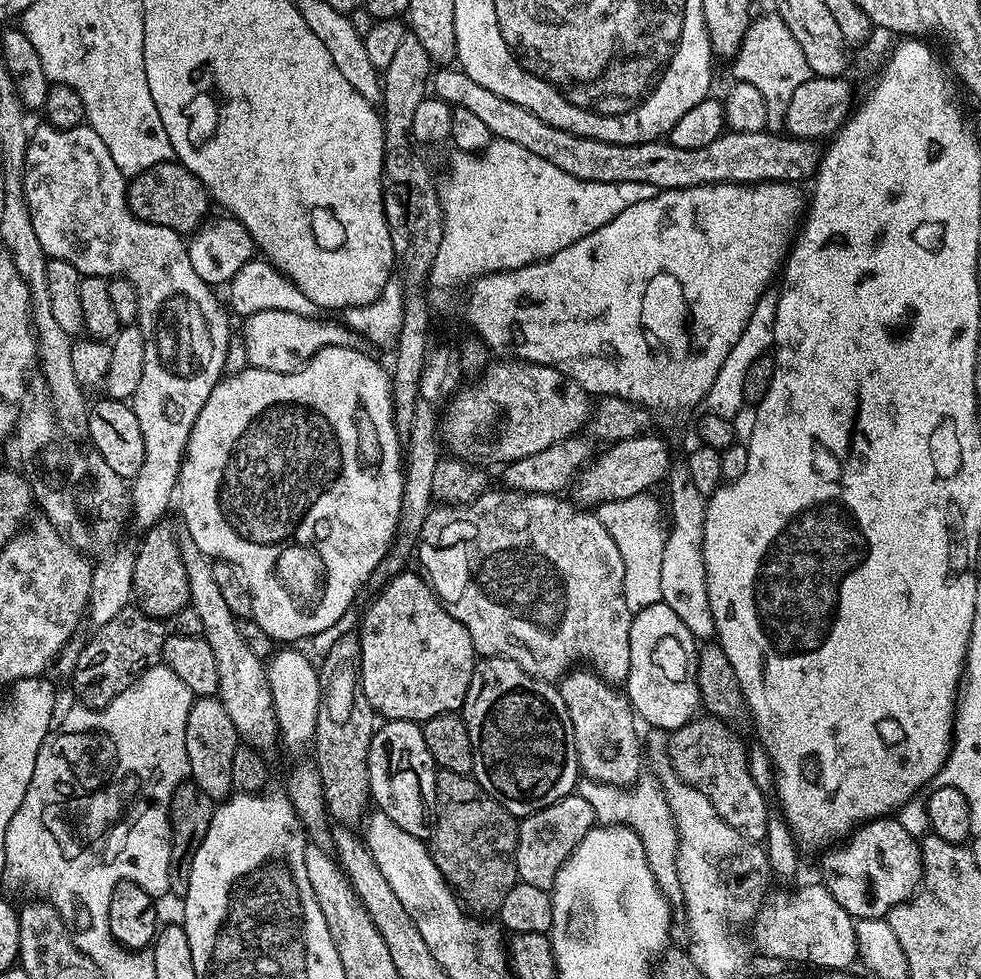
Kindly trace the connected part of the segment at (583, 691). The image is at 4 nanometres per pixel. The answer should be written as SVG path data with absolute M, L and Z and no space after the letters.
M579 668L569 670L558 687L570 714L580 771L597 784L631 786L642 775L640 736L636 733L638 717L623 691L603 680L594 670Z

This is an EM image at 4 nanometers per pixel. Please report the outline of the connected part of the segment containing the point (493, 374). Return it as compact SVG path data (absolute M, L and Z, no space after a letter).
M504 358L496 363L500 364L489 363L475 377L476 384L468 384L465 388L458 389L453 394L452 401L450 396L439 413L439 439L447 451L448 448L452 451L449 453L455 459L473 466L504 466L510 460L526 458L526 454L538 454L538 450L546 450L546 446L554 446L554 442L562 442L577 435L587 425L594 404L588 391L578 386L578 382L564 376L557 368L545 364L526 364L515 358Z

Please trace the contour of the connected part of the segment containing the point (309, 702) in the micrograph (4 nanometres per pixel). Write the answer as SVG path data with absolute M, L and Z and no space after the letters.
M284 646L281 650L273 651L266 664L268 685L270 686L270 698L274 702L274 718L276 730L281 741L284 740L292 748L304 748L313 743L316 738L316 723L318 722L318 710L320 709L320 674L315 663L311 664L300 652L295 652L295 647Z

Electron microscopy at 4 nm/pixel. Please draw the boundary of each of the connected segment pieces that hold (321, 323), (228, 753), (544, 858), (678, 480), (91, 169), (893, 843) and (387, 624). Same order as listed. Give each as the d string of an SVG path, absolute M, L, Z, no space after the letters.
M264 310L245 317L240 339L245 346L247 363L251 367L274 373L290 373L303 367L310 357L324 348L349 348L357 345L357 334L344 323L318 319L316 316L300 316L288 310Z
M216 696L193 699L190 714L186 718L186 754L190 758L191 779L214 802L223 802L233 795L230 769L234 763L234 750L238 737L226 706Z
M573 794L546 806L542 810L523 817L518 824L516 843L516 874L519 883L551 889L558 870L570 858L570 854L586 838L586 834L597 823L594 806L578 794Z
M687 471L669 472L666 477L667 484L670 527L666 546L662 550L662 594L660 598L666 606L670 606L671 610L678 614L695 641L708 642L716 636L716 627L714 626L714 614L710 614L706 564L702 554L706 497L698 494L697 488L689 482Z
M47 122L41 123L41 125L41 128L37 132L35 129L28 138L28 149L26 150L26 158L24 159L24 197L26 198L26 206L30 210L30 223L34 226L34 235L38 238L38 243L42 246L44 255L49 260L70 262L79 270L81 277L123 277L123 279L131 282L134 290L138 290L140 309L138 310L136 324L144 339L144 361L142 362L142 378L138 381L138 390L132 396L130 403L134 414L138 418L138 426L142 426L142 442L146 446L146 454L142 458L142 470L138 470L136 477L130 481L130 520L132 524L136 523L140 527L140 530L147 530L165 519L164 511L171 506L172 495L175 497L178 492L180 464L184 460L184 447L188 445L190 430L194 426L194 422L198 418L202 406L206 406L206 398L210 398L214 386L225 375L227 348L230 341L230 334L228 334L229 313L226 311L225 305L223 303L220 305L219 298L212 293L215 292L213 285L202 282L202 278L198 278L198 274L194 271L194 266L190 266L190 254L188 253L185 237L181 233L170 230L166 226L158 226L145 220L139 220L132 213L128 205L129 181L122 174L122 170L118 170L118 166L114 166L114 158L110 158L110 150L106 146L106 142L102 142L102 138L98 138L98 134L94 134L94 130L87 126L56 128Z
M881 818L869 820L860 825L851 836L839 845L840 852L828 850L820 860L820 872L824 887L834 894L834 898L856 920L878 920L887 917L891 908L904 904L916 895L924 879L924 863L920 853L920 840L908 833L904 824L899 824L896 818Z
M405 570L393 576L375 593L376 597L369 602L364 617L358 620L360 689L370 702L372 711L384 720L423 722L438 714L459 713L464 707L466 690L478 659L466 626L462 626L462 622L455 620L444 609L423 575L413 572Z

